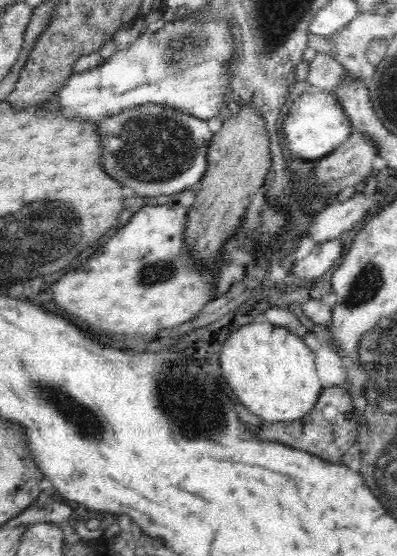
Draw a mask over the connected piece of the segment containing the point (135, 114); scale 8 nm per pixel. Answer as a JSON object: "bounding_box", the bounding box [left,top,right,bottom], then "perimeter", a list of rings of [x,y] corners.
{"bounding_box":[97,103,214,196],"perimeter":[[[153,103],[106,117],[97,124],[102,170],[120,186],[134,190],[134,196],[168,196],[190,189],[204,176],[206,155],[214,136],[206,121]]]}

